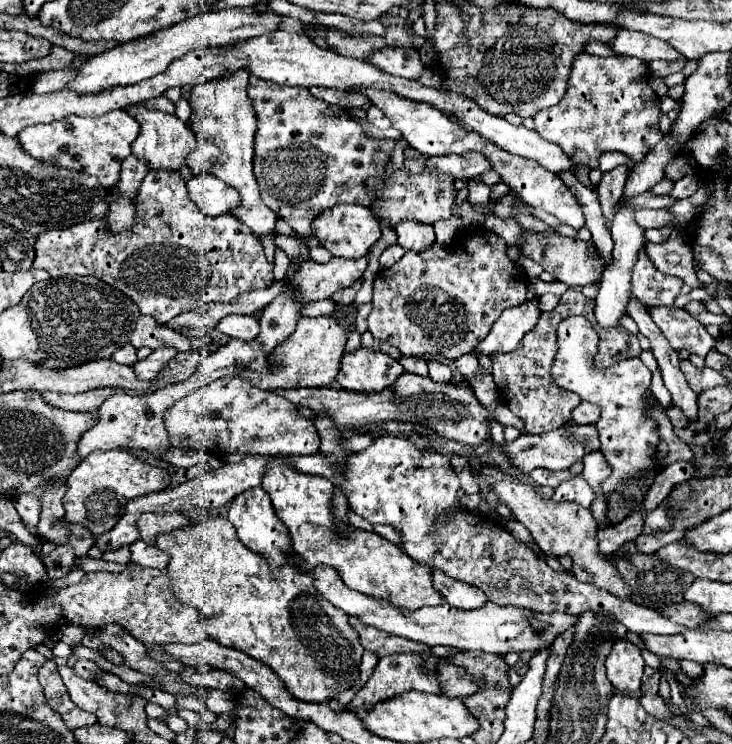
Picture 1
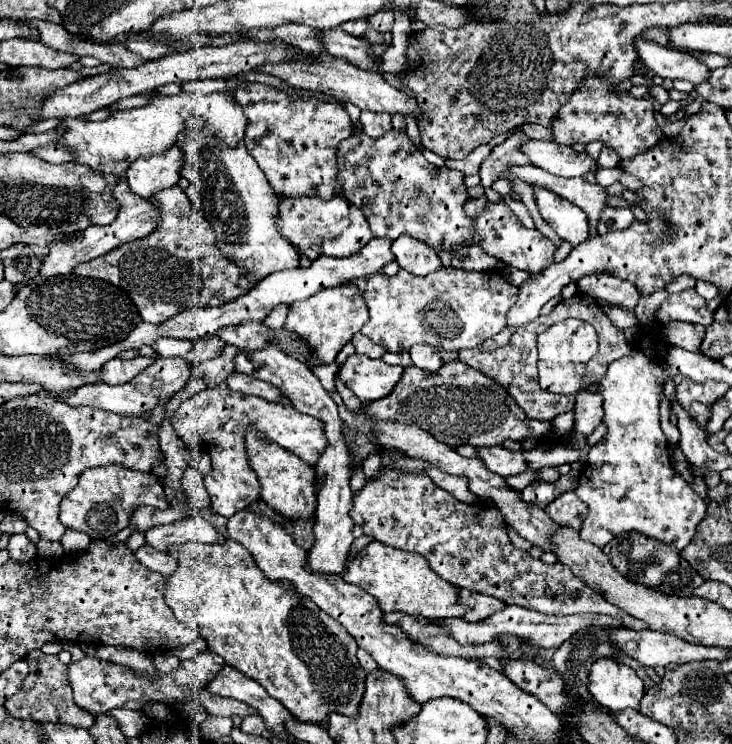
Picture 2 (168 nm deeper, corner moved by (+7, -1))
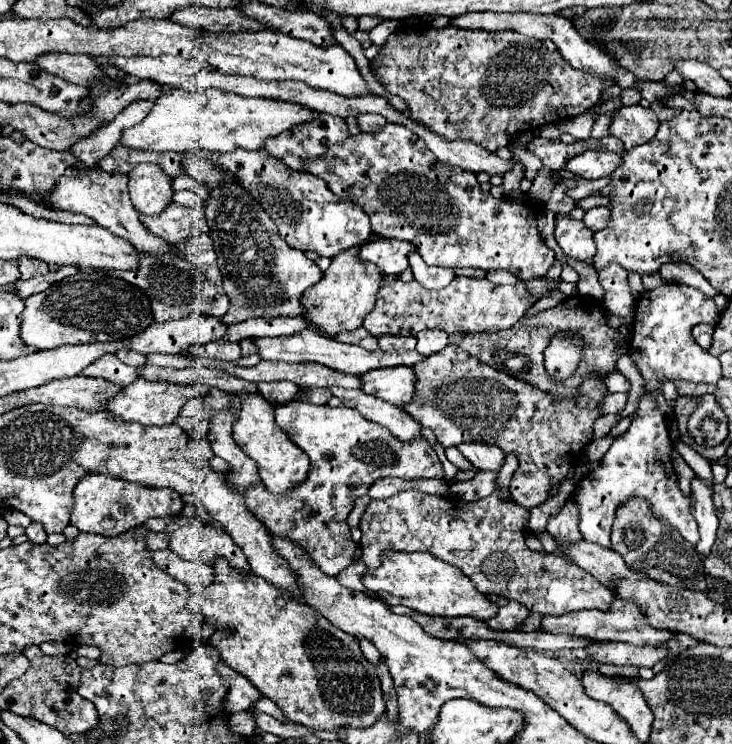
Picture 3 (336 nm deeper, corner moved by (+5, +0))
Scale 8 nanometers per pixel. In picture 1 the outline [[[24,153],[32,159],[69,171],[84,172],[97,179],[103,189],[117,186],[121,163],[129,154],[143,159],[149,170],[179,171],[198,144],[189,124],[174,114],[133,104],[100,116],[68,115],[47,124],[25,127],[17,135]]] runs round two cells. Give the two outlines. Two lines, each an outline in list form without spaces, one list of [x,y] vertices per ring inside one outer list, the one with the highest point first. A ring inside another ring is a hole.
[[[140,103],[128,105],[125,111],[129,115],[135,116],[135,119],[140,124],[138,137],[131,145],[132,154],[143,159],[148,164],[149,170],[179,171],[185,165],[187,155],[198,144],[196,135],[189,127],[189,124],[181,121],[174,114],[158,111],[158,109],[149,109]]]
[[[117,109],[100,116],[68,115],[47,124],[25,127],[17,135],[24,153],[32,159],[69,171],[84,172],[97,179],[103,189],[117,186],[121,163],[132,154],[131,145],[138,137],[140,124],[125,109]]]

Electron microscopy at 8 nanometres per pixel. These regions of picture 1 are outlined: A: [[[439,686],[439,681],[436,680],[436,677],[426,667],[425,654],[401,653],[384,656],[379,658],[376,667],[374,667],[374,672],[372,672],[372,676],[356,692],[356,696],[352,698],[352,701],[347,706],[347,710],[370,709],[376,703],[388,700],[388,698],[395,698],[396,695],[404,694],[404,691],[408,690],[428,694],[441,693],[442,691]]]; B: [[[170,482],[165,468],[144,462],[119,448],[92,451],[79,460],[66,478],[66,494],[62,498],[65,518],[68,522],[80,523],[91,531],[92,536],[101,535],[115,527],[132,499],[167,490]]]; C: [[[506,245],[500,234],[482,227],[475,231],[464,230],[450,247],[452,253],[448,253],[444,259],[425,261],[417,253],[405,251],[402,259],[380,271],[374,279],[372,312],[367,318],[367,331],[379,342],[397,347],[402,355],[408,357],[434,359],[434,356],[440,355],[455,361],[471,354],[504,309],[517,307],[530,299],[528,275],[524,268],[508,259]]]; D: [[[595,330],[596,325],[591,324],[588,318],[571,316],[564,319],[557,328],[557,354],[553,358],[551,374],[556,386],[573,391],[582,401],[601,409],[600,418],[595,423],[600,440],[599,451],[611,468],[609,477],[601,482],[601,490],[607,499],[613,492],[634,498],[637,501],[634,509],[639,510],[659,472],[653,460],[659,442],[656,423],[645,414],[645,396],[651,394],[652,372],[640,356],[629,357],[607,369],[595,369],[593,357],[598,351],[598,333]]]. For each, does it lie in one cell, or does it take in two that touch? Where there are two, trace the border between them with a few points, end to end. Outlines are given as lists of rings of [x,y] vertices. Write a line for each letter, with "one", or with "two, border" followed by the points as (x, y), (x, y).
A: one
B: one
C: one
D: one

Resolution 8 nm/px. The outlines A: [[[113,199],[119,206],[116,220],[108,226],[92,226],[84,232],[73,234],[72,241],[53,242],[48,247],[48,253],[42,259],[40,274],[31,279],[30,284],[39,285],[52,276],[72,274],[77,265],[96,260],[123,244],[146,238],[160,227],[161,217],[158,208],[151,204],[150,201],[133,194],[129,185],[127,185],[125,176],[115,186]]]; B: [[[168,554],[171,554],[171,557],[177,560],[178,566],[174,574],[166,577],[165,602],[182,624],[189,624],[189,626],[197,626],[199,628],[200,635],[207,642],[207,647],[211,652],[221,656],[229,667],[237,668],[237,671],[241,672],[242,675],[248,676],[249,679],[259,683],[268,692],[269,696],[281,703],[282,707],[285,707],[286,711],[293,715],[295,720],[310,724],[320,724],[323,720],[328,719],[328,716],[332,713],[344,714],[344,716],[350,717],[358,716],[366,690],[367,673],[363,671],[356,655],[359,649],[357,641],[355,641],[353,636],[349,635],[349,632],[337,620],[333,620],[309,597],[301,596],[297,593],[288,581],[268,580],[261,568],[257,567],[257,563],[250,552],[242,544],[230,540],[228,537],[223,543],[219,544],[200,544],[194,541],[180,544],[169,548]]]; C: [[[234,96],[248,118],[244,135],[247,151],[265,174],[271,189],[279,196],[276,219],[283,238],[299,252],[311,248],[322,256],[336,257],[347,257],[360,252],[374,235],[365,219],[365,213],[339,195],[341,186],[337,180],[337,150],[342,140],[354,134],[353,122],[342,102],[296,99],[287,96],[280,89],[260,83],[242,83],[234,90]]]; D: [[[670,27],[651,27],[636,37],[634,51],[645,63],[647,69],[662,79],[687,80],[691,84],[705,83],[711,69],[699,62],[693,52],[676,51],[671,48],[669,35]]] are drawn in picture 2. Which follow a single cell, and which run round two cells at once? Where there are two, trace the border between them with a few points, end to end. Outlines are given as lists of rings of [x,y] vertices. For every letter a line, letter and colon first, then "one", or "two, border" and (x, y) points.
A: one
B: one
C: two, border (338, 194), (326, 199), (319, 195), (279, 196)
D: two, border (640, 37), (642, 36), (645, 39), (655, 41), (670, 48)

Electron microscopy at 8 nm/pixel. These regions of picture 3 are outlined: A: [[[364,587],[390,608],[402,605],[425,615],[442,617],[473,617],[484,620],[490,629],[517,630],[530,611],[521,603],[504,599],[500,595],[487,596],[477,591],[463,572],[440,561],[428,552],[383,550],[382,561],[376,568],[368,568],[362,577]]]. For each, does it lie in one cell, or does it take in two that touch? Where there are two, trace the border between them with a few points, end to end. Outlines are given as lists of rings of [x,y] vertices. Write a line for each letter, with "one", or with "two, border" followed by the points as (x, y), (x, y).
A: two, border (485, 596), (497, 609), (493, 615), (484, 620)

